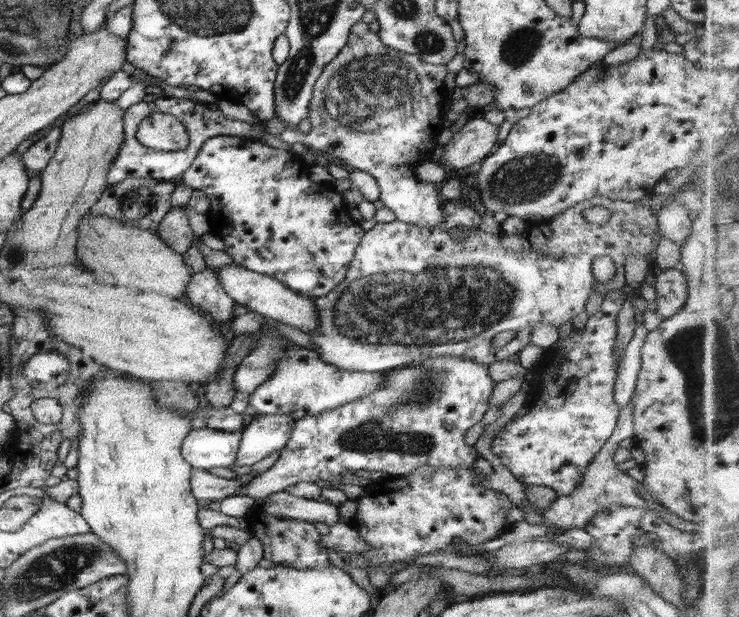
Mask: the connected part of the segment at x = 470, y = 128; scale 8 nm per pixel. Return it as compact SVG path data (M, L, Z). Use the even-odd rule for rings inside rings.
M484 118L470 120L462 130L456 130L448 143L439 163L446 168L454 168L458 173L474 162L484 160L496 146L498 127Z

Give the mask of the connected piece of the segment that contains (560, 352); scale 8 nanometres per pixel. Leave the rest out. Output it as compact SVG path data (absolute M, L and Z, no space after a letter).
M608 289L604 293L600 308L589 316L584 328L582 330L573 329L566 339L558 339L557 343L560 346L544 350L542 361L538 366L530 369L530 374L538 374L538 381L532 392L536 396L540 394L540 397L534 401L534 405L530 406L526 414L506 423L493 438L491 444L494 456L500 458L502 464L520 483L548 486L559 496L567 496L580 484L584 470L598 455L608 438L612 436L620 409L613 399L618 370L618 363L616 363L617 316L627 296L627 290Z

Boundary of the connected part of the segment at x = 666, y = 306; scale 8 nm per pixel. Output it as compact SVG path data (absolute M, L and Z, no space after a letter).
M667 269L654 280L656 314L663 320L674 316L686 304L688 279L680 269Z

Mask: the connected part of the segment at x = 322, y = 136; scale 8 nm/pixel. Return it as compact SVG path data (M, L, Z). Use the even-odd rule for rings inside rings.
M362 21L354 24L346 46L314 83L312 100L308 106L312 130L309 134L287 130L279 138L290 145L304 144L308 149L323 153L330 159L340 158L349 170L368 172L378 183L381 192L379 200L395 214L396 219L422 228L434 228L444 220L443 206L438 198L440 185L420 180L416 176L416 167L422 162L418 156L424 143L431 139L436 142L444 129L443 98L446 91L443 82L448 70L446 65L427 64L418 56L389 48L381 41L377 34L370 32L368 24Z

